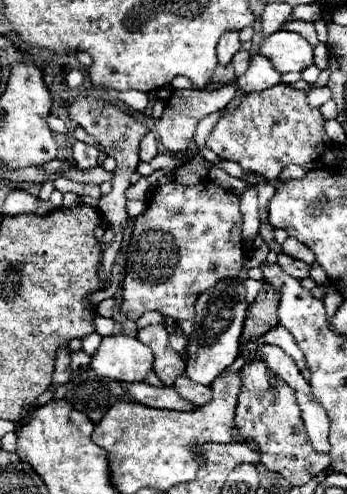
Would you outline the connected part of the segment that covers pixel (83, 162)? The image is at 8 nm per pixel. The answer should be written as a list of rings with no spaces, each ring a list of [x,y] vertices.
[[[75,141],[73,147],[71,147],[71,153],[73,153],[75,165],[77,165],[81,171],[91,169],[91,167],[97,165],[97,157],[99,157],[99,147],[97,147],[97,145],[87,145],[87,143]]]

